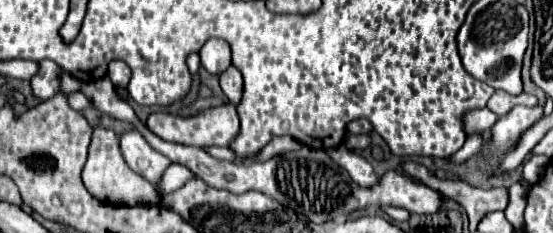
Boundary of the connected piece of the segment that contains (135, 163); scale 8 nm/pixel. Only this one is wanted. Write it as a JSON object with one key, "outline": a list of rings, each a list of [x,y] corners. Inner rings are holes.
{"outline":[[[136,129],[120,133],[120,151],[128,167],[144,179],[148,179],[154,187],[160,181],[166,167],[170,165],[170,159],[154,151],[142,137],[142,133],[138,133]]]}

